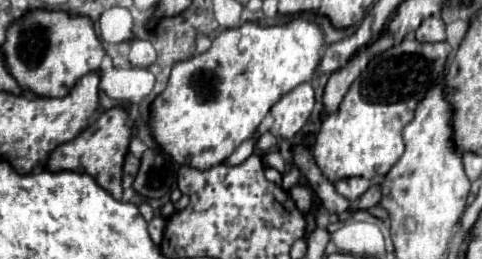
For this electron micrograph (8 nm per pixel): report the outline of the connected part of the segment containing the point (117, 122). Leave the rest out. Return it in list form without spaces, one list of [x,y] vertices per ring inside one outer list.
[[[121,107],[103,111],[73,141],[59,145],[51,153],[45,169],[51,169],[53,173],[57,173],[59,169],[81,169],[83,167],[83,171],[91,173],[91,177],[95,177],[95,181],[99,181],[99,185],[103,185],[103,189],[107,189],[107,193],[111,193],[111,197],[121,199],[121,193],[123,193],[121,167],[123,167],[123,157],[127,153],[127,145],[131,139],[131,129],[127,129],[125,119],[127,119],[127,111],[123,111]]]

